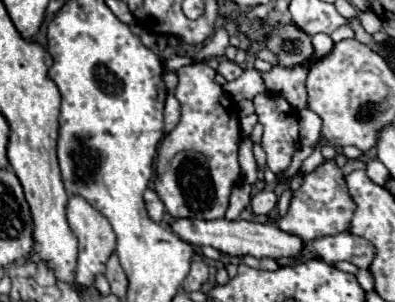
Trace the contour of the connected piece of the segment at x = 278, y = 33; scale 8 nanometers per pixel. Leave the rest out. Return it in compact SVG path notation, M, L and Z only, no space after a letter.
M292 23L272 27L270 37L266 39L266 47L278 55L282 67L302 65L312 57L310 35Z

